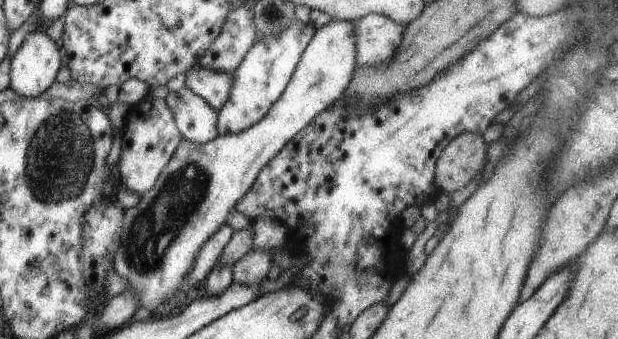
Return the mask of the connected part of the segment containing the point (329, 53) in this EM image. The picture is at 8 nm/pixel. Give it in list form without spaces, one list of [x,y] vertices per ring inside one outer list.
[[[330,19],[327,24],[324,24],[322,27],[314,31],[310,42],[308,42],[304,47],[304,50],[300,55],[294,72],[291,74],[291,77],[285,86],[284,92],[282,92],[282,94],[280,94],[280,96],[270,105],[267,113],[258,122],[256,122],[255,125],[249,126],[237,133],[218,135],[202,144],[181,139],[179,145],[174,149],[170,160],[160,171],[160,174],[158,175],[156,182],[152,185],[152,188],[149,188],[146,192],[143,192],[140,195],[137,204],[123,210],[122,226],[120,226],[120,231],[118,232],[120,236],[120,245],[116,247],[112,266],[114,272],[122,276],[122,278],[124,278],[128,283],[126,289],[133,290],[133,297],[137,298],[137,316],[140,314],[142,308],[150,312],[150,310],[154,310],[160,302],[164,302],[168,296],[172,296],[172,294],[182,288],[180,286],[181,280],[183,279],[184,274],[187,273],[187,270],[192,268],[198,250],[200,250],[200,247],[208,240],[208,237],[210,237],[211,234],[214,234],[216,230],[219,229],[219,226],[222,226],[222,224],[225,223],[224,219],[226,218],[226,214],[228,214],[230,210],[234,209],[236,201],[248,190],[248,188],[250,188],[250,186],[252,186],[252,183],[254,182],[256,175],[260,172],[260,169],[281,149],[281,147],[284,146],[285,142],[288,142],[288,139],[291,139],[300,129],[303,129],[304,126],[312,120],[312,118],[317,114],[320,114],[325,108],[330,107],[338,97],[342,96],[344,89],[350,82],[355,66],[355,34],[353,33],[353,22],[351,20]]]

